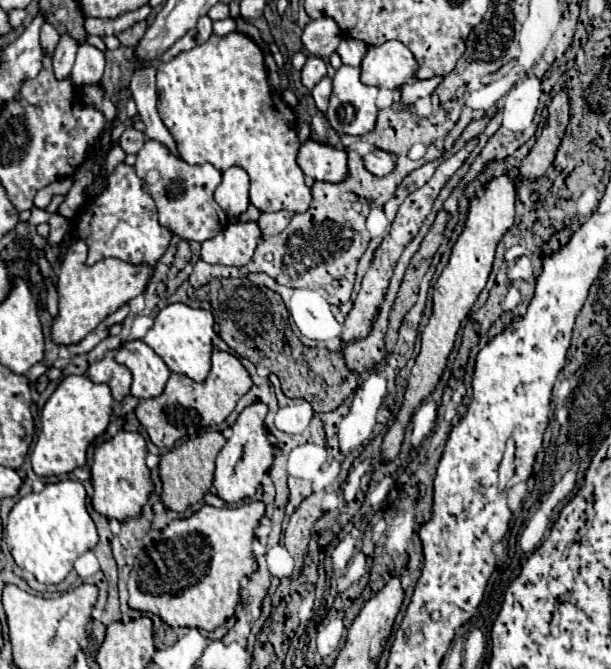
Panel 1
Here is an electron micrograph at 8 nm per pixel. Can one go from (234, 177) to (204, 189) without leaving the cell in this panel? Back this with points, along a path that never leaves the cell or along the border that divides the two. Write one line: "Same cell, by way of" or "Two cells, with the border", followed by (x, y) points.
Two cells, with the border (222, 173), (222, 182), (215, 192), (214, 199), (231, 221)

